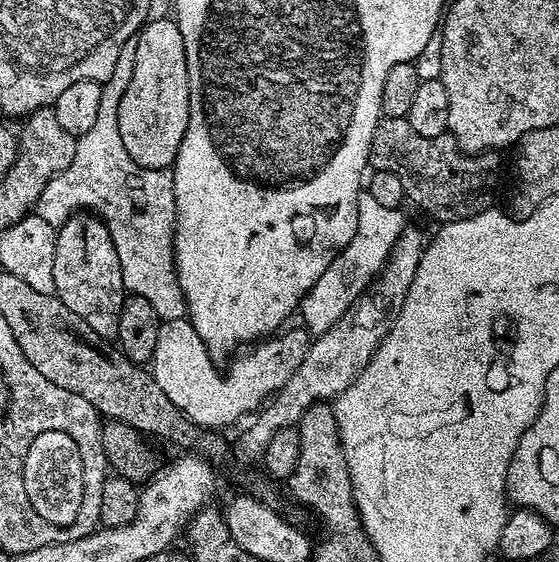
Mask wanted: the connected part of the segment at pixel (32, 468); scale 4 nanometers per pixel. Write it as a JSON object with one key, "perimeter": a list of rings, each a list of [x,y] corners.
{"perimeter":[[[46,431],[34,438],[24,459],[23,482],[30,506],[40,518],[62,527],[74,522],[85,490],[81,455],[74,440],[62,431]]]}

